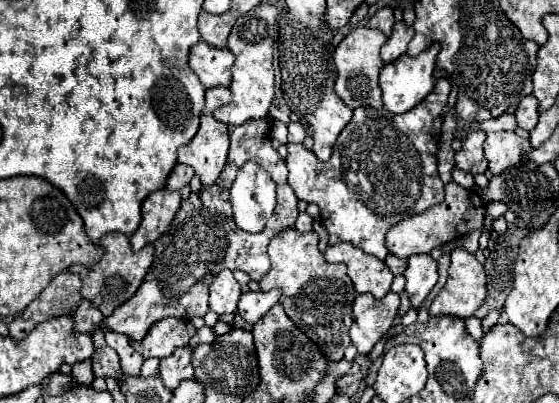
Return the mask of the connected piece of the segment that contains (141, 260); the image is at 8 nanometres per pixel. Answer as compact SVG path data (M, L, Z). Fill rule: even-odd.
M119 231L103 235L99 245L103 245L105 253L97 265L93 265L93 267L71 265L69 271L81 275L81 279L83 279L81 295L85 299L89 299L93 305L97 305L105 317L109 317L113 313L113 309L119 307L123 301L127 301L143 283L143 277L145 277L145 273L153 261L153 245L145 245L139 253L135 253L129 245L127 235L123 235Z

